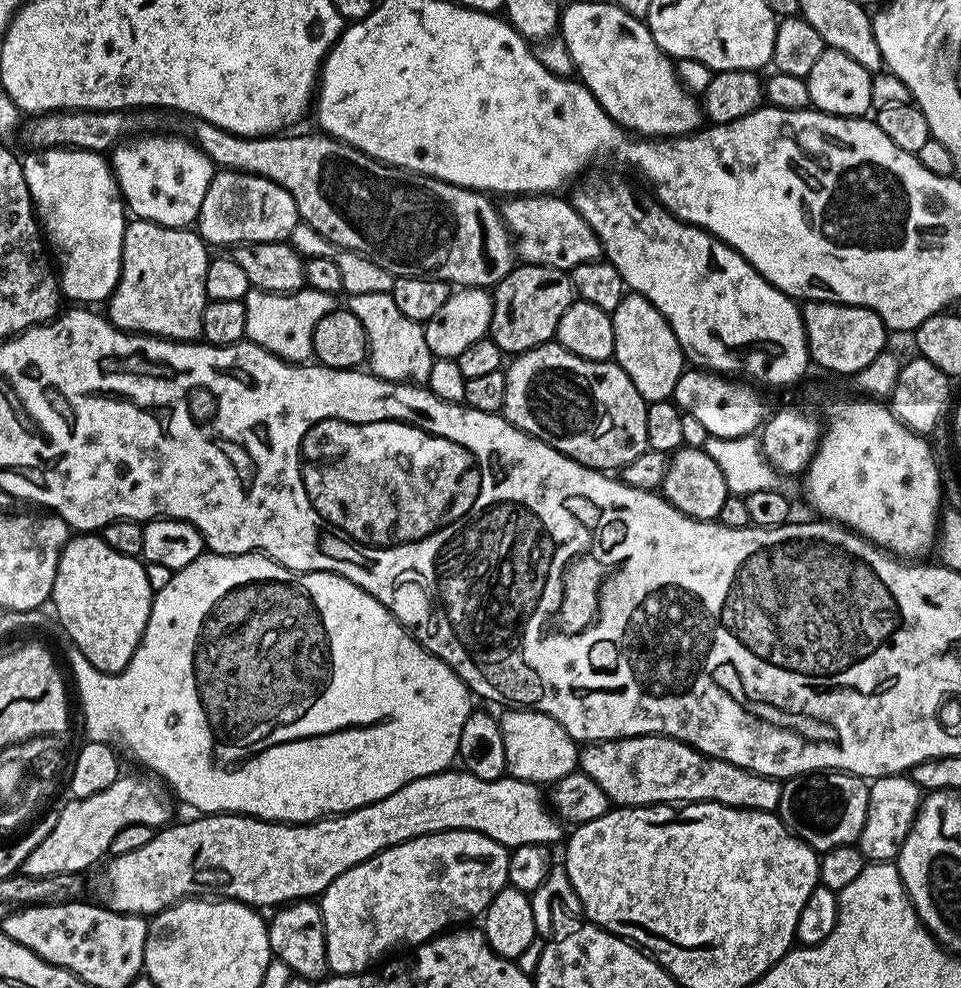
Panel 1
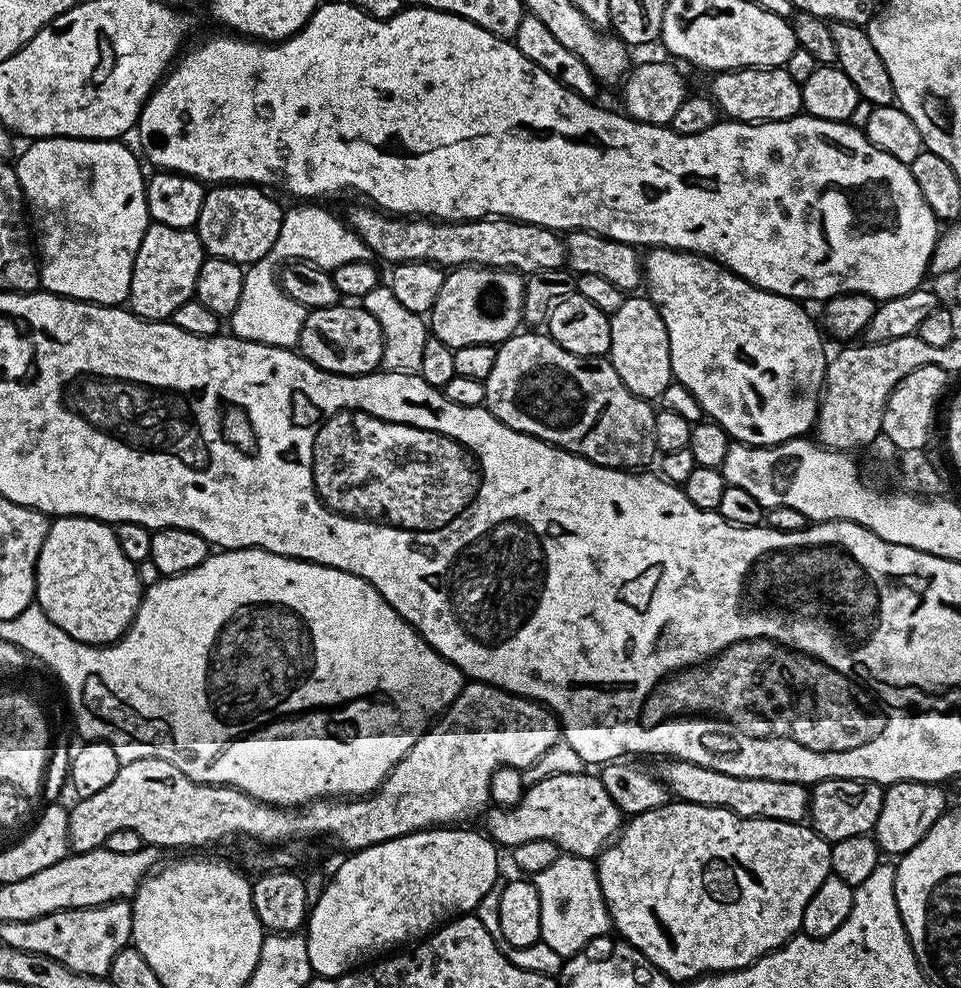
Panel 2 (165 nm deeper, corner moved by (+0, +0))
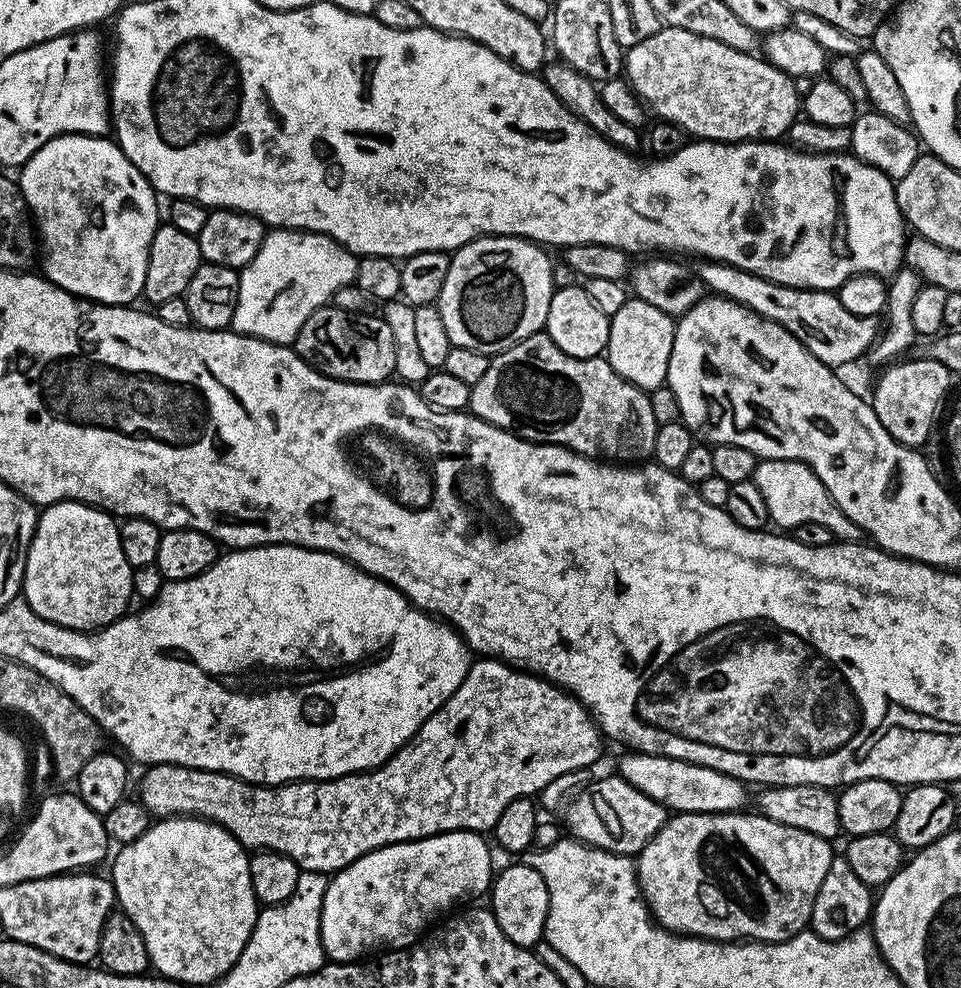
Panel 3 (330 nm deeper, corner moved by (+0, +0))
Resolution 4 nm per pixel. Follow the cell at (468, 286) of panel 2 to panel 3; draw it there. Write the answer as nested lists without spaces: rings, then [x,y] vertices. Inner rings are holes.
[[[477,236],[469,244],[455,249],[451,253],[450,271],[446,273],[446,282],[438,307],[446,334],[450,334],[452,347],[466,346],[466,350],[478,350],[495,354],[504,352],[510,346],[530,338],[547,325],[550,298],[553,294],[552,266],[553,257],[547,256],[541,245],[526,240],[522,236]]]

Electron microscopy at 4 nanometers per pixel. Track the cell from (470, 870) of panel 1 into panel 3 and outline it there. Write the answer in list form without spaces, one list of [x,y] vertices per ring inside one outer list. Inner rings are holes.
[[[452,831],[452,832],[443,832],[441,835],[436,835],[436,836],[428,836],[426,839],[420,839],[420,840],[409,840],[406,843],[396,843],[396,844],[391,844],[388,847],[380,847],[376,851],[370,851],[367,852],[366,855],[363,855],[362,858],[356,859],[354,862],[350,864],[348,867],[344,867],[343,870],[341,870],[338,873],[335,873],[328,881],[328,886],[326,890],[326,897],[323,899],[323,906],[322,906],[322,942],[323,942],[323,950],[325,952],[325,957],[329,960],[332,961],[333,963],[357,963],[360,959],[363,959],[367,953],[365,953],[368,950],[372,950],[374,948],[380,948],[376,950],[395,950],[397,948],[405,948],[408,947],[411,944],[417,943],[419,941],[419,938],[427,931],[427,928],[434,922],[432,920],[436,919],[442,912],[447,913],[448,911],[451,911],[450,909],[452,906],[456,904],[466,904],[475,900],[472,900],[480,895],[487,893],[489,889],[492,887],[492,882],[494,879],[494,867],[492,868],[492,852],[493,849],[490,847],[488,849],[488,844],[483,835],[479,832],[470,832],[470,831]]]

